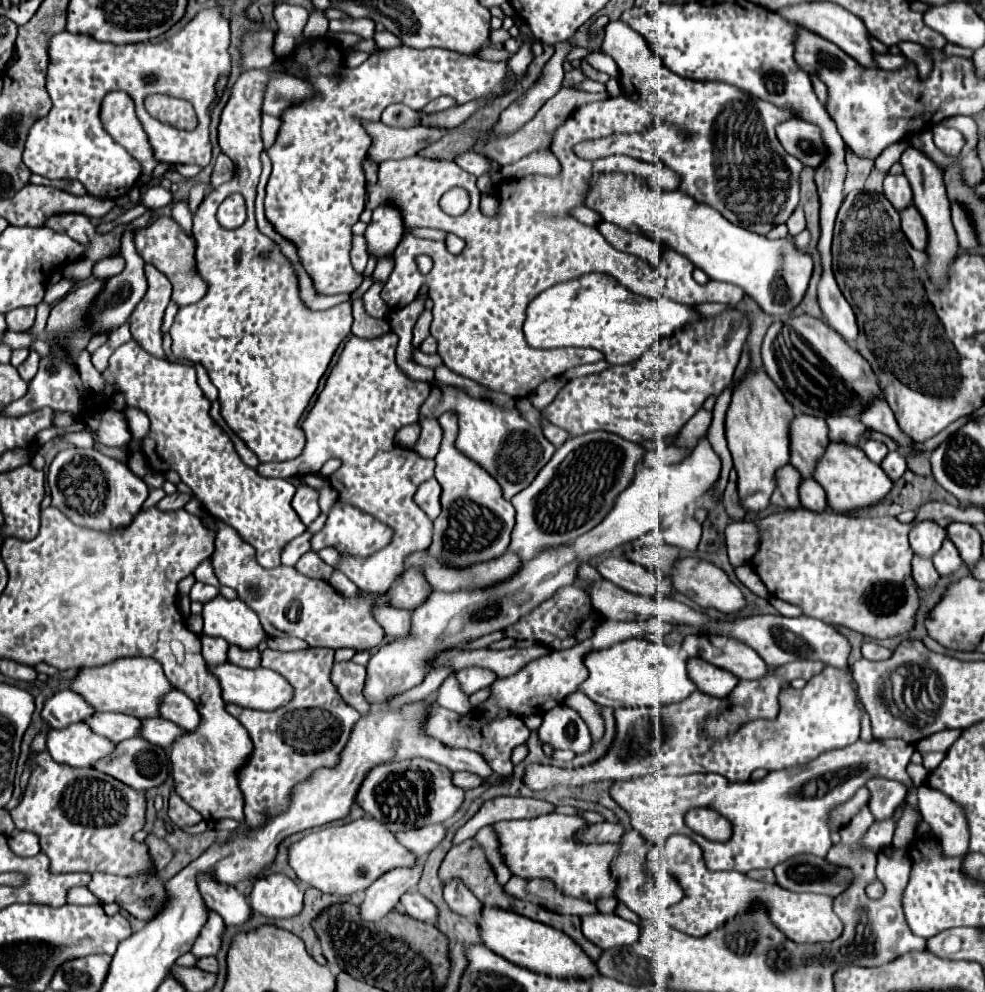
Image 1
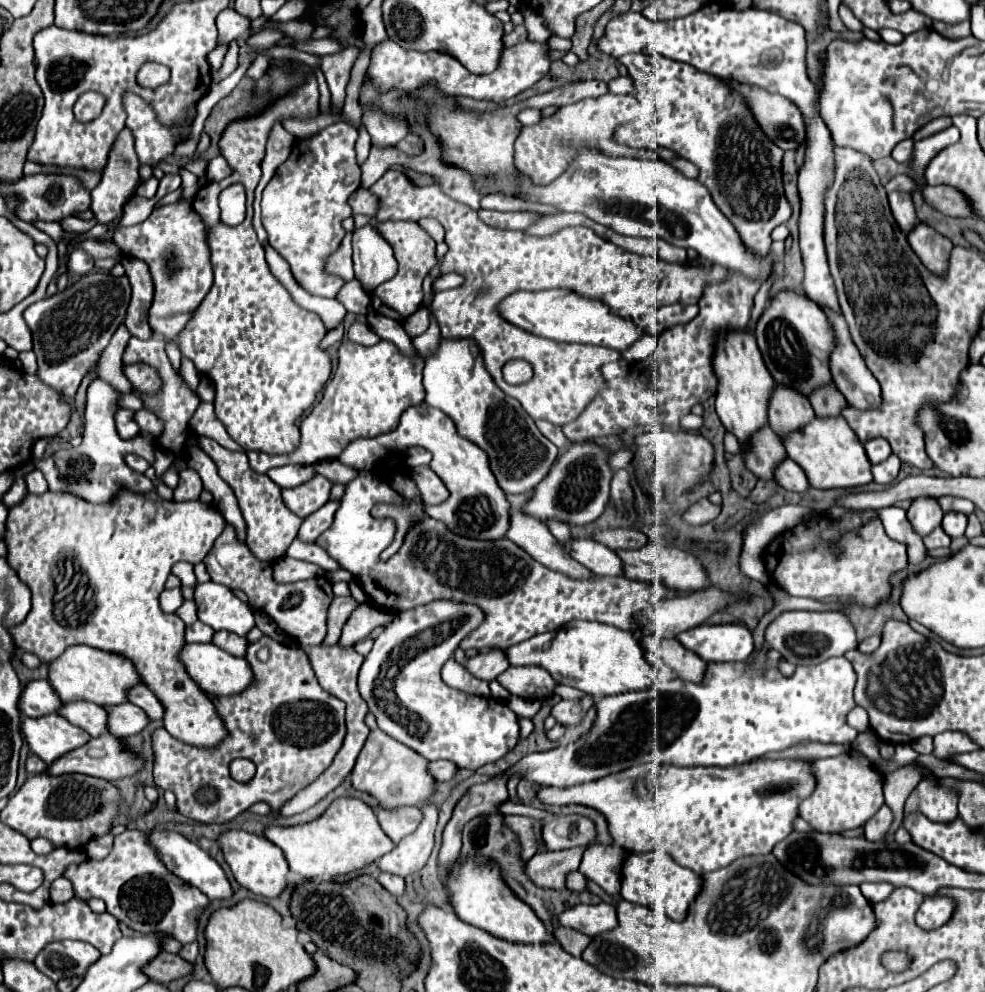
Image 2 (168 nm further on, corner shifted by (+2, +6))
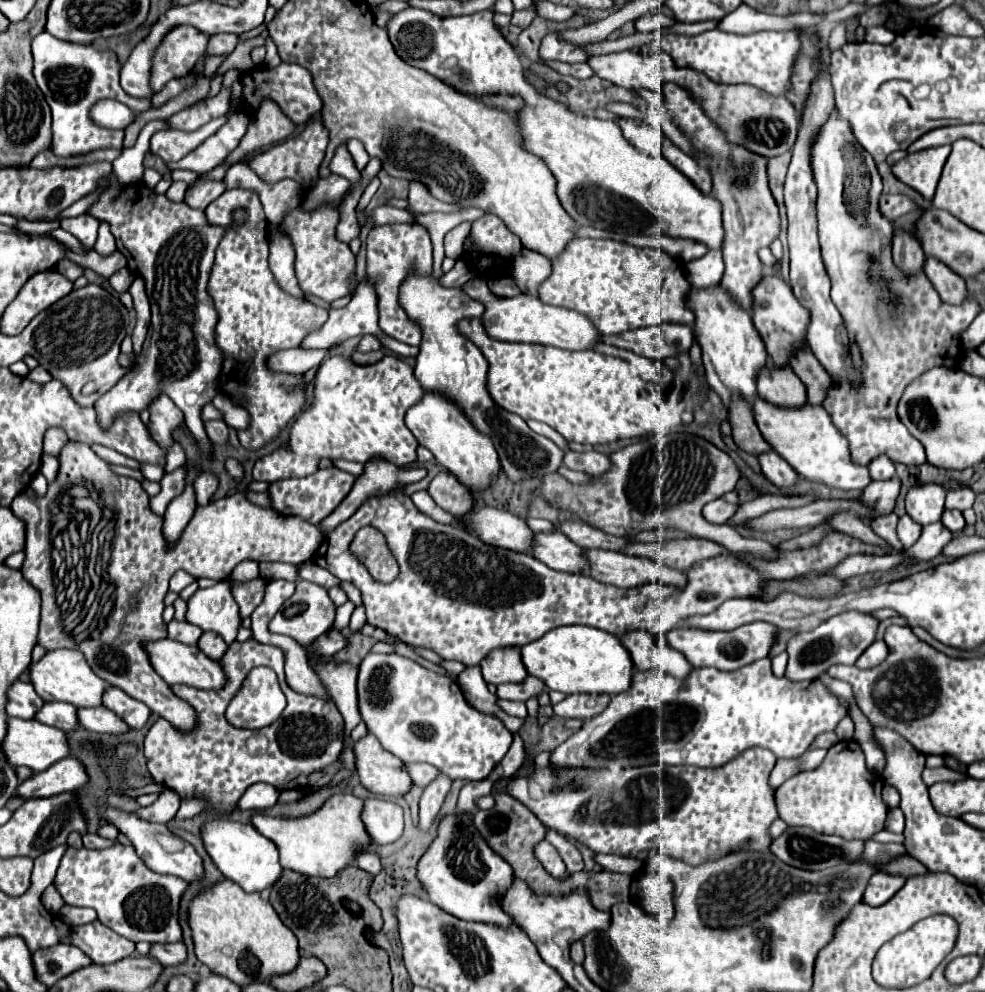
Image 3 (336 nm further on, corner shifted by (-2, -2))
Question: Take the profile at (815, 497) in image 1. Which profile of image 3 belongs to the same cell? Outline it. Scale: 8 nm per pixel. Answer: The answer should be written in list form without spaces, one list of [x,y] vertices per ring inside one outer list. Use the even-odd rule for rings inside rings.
[[[771,450],[765,456],[759,456],[759,464],[765,478],[769,478],[777,488],[789,488],[797,484],[797,472],[777,452]]]

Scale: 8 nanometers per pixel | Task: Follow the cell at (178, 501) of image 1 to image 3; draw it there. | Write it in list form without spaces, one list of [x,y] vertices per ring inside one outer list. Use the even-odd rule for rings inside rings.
[[[199,474],[193,480],[193,488],[195,488],[195,498],[197,498],[197,506],[205,506],[213,492],[217,490],[217,478],[213,474]]]

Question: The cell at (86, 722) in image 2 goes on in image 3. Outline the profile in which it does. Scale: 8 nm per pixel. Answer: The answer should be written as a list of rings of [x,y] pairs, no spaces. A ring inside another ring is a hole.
[[[47,702],[41,712],[37,712],[35,720],[41,720],[47,726],[55,726],[65,732],[73,732],[79,728],[79,718],[77,718],[77,708],[73,704],[63,704],[63,702]]]

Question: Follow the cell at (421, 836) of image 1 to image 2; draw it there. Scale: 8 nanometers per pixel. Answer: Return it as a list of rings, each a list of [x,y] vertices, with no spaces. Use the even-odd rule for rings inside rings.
[[[373,806],[375,816],[379,820],[379,826],[383,828],[383,832],[397,844],[399,840],[403,840],[403,836],[411,834],[421,820],[421,812],[417,806],[407,806],[407,808],[393,808],[393,810],[385,810],[381,806]]]

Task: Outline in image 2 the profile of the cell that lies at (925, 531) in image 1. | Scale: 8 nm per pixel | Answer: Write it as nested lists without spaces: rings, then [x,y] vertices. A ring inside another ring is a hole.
[[[915,498],[907,510],[907,518],[913,524],[915,532],[919,532],[921,536],[927,536],[935,526],[941,526],[941,518],[943,518],[943,510],[939,508],[937,498]]]

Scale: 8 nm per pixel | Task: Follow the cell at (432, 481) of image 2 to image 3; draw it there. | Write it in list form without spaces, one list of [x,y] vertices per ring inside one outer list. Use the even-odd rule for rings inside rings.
[[[439,470],[439,474],[431,480],[427,492],[437,506],[451,514],[465,514],[473,506],[467,490],[457,482],[453,474],[445,470]]]

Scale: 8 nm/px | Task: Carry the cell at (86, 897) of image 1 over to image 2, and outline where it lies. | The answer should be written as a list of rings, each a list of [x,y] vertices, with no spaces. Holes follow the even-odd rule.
[[[57,878],[51,888],[51,902],[53,904],[63,904],[63,902],[69,902],[73,898],[73,888],[71,888],[71,882],[65,880],[65,878]]]

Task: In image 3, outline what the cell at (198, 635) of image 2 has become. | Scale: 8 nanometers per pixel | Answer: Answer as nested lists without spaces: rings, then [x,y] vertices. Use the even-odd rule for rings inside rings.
[[[171,620],[171,622],[167,624],[167,632],[169,632],[169,638],[171,638],[171,640],[177,640],[177,642],[187,644],[187,646],[197,646],[199,636],[203,634],[203,630],[195,628],[195,624],[177,622],[177,620]]]

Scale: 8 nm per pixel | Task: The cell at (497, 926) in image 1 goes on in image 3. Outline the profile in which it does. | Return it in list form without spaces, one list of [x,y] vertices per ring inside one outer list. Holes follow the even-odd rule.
[[[451,814],[451,816],[447,816],[439,824],[439,834],[437,834],[435,842],[431,844],[431,848],[427,850],[427,854],[419,862],[417,878],[423,882],[429,900],[433,904],[437,904],[441,910],[453,914],[455,918],[461,918],[461,920],[467,920],[467,922],[493,924],[493,926],[501,926],[501,928],[513,928],[513,926],[517,926],[515,920],[511,920],[511,916],[507,916],[507,912],[501,908],[501,902],[499,902],[501,896],[507,892],[507,888],[515,880],[513,868],[485,844],[485,840],[473,828],[471,816]]]

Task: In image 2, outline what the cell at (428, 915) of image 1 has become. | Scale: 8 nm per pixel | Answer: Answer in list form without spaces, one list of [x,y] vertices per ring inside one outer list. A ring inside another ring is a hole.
[[[379,872],[377,880],[379,880],[379,884],[381,884],[387,892],[391,892],[391,894],[395,894],[395,896],[399,896],[399,892],[403,892],[403,878],[399,878],[399,876],[395,876],[395,874]]]

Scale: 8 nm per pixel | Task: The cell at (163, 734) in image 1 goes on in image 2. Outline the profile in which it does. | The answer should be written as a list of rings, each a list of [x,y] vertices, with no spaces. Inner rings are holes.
[[[115,704],[115,706],[103,706],[107,710],[107,730],[113,736],[133,736],[139,734],[147,726],[147,716],[143,716],[141,708],[135,708],[135,704]]]

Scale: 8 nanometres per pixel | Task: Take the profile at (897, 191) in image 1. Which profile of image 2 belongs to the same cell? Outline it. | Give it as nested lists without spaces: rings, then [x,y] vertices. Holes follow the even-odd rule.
[[[891,192],[889,194],[889,204],[891,204],[893,218],[895,218],[897,226],[901,228],[901,232],[909,234],[917,224],[917,216],[915,216],[911,196],[907,196],[905,192]]]

